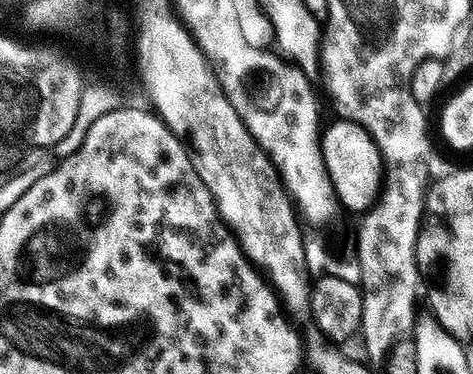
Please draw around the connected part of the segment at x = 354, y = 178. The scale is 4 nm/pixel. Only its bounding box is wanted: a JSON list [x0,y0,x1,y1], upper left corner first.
[319,119,383,214]

